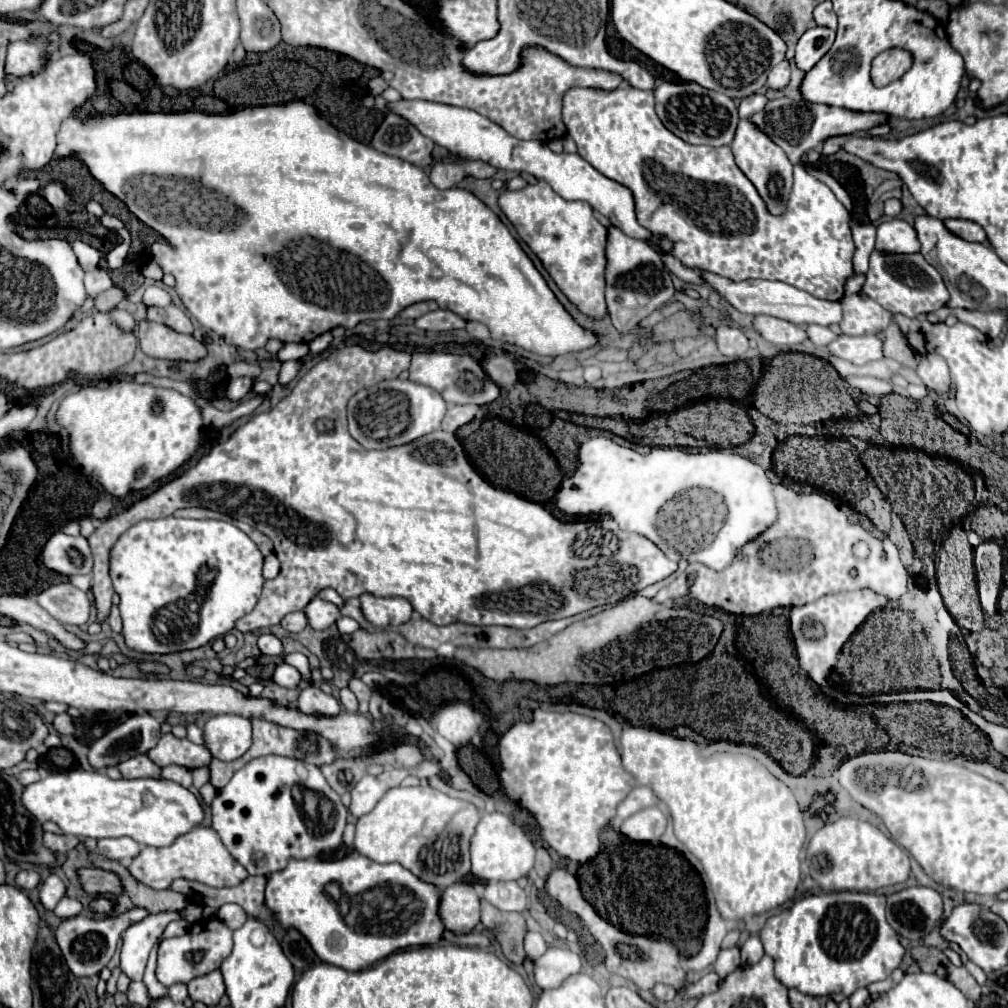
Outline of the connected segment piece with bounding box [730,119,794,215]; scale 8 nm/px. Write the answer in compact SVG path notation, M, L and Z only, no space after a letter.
M742 119L738 123L738 131L736 137L732 141L732 151L736 157L736 163L740 167L740 171L752 181L752 185L756 187L758 195L764 199L768 211L772 215L782 215L786 213L786 205L788 205L788 195L792 189L792 163L786 157L786 153L766 135L762 135L762 131L758 131L754 127L754 123L750 123L748 119Z

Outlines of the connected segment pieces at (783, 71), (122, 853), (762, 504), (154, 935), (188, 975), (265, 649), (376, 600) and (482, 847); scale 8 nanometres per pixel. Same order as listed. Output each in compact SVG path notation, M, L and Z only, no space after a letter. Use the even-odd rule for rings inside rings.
M782 61L770 71L768 87L774 91L782 91L784 87L788 87L788 83L790 83L790 65L788 61Z
M118 837L118 839L100 839L98 851L106 859L114 861L128 861L134 859L140 853L140 845L130 837Z
M594 437L580 447L578 469L574 477L562 481L562 487L556 495L556 507L568 515L610 515L624 531L646 535L670 559L702 563L714 571L728 567L742 553L746 543L762 535L778 519L774 483L766 477L766 471L748 457L736 457L736 453L718 449L684 453L680 447L650 447L650 453L642 455L606 437ZM678 493L688 493L688 499L682 499Z
M174 911L170 913L158 913L158 915L148 915L142 921L132 923L124 935L122 935L122 953L120 953L120 969L132 979L140 981L148 953L164 933L166 925L174 919L180 919L180 915Z
M220 919L200 921L198 925L192 925L192 933L162 941L162 947L158 949L156 977L164 987L170 987L174 983L188 983L198 975L206 975L218 969L222 959L226 959L230 951L232 951L232 931Z
M260 635L258 647L260 647L262 655L274 655L274 657L278 657L278 655L284 653L282 641L278 637L274 637L274 635Z
M370 593L360 597L364 617L376 627L396 627L406 621L424 619L408 599L402 597L374 597Z
M486 813L476 827L474 839L470 843L470 855L474 877L484 881L518 881L534 869L536 847L532 845L530 837L514 823L512 817L504 813Z

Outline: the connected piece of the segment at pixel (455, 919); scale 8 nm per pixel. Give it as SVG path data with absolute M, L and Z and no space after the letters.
M454 883L442 895L440 915L448 931L470 933L480 923L480 895L470 883Z

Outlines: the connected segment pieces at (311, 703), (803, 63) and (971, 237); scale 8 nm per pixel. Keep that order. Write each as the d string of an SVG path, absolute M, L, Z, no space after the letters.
M308 685L306 689L300 691L298 707L306 713L318 713L318 715L336 715L336 713L340 713L340 703L332 695L318 689L316 685Z
M812 27L810 31L806 31L796 45L796 67L808 73L830 51L834 37L834 31L830 31L828 27Z
M946 219L944 221L946 229L952 231L954 235L966 239L966 241L976 241L976 243L984 243L986 241L986 233L980 225L966 221L966 219Z

